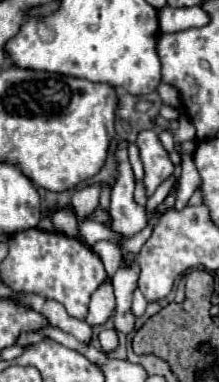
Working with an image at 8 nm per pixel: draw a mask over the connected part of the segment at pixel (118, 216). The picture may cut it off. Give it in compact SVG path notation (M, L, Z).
M123 140L117 144L115 160L117 160L117 180L111 190L111 230L117 232L121 238L129 240L137 236L157 214L163 214L165 210L171 210L175 206L177 188L171 188L165 202L161 202L155 210L149 210L147 206L141 206L135 202L135 179L132 167L127 156L129 142Z

